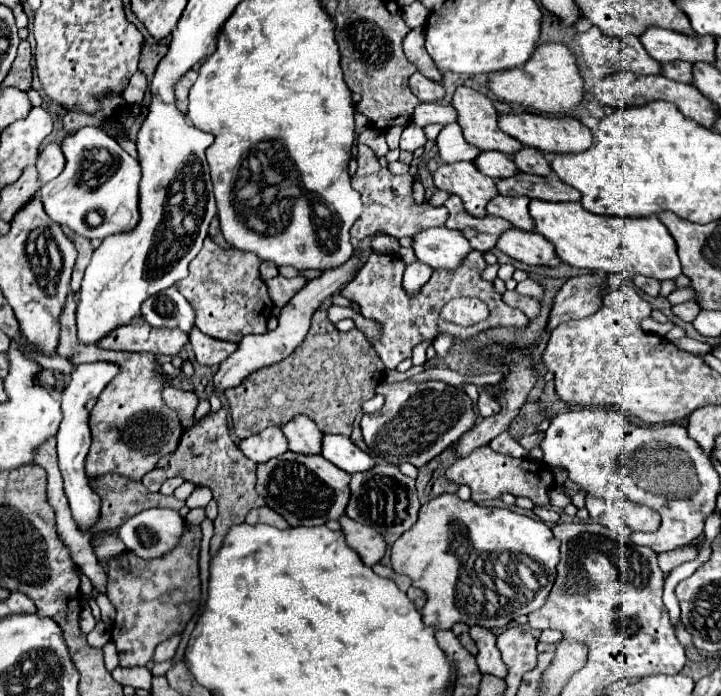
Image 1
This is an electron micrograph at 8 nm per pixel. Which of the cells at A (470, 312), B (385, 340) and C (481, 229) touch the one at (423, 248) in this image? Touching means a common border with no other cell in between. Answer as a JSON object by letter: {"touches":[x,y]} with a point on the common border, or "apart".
{"A":"apart","B":{"touches":[457,267]},"C":{"touches":[462,235]}}

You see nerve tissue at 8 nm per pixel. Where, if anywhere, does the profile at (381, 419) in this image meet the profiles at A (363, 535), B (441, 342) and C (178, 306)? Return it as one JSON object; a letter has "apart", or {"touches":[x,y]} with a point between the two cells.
{"A":"apart","B":"apart","C":"apart"}

